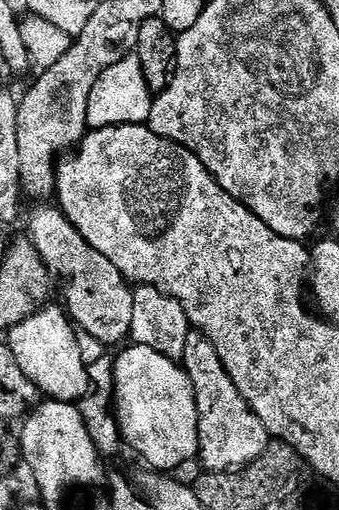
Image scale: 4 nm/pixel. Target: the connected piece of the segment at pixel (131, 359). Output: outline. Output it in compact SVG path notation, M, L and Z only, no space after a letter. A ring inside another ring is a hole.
M129 345L125 349L113 360L113 398L121 436L130 448L133 446L146 468L162 473L176 472L176 467L198 458L195 389L178 360L163 357L163 353L146 347Z

